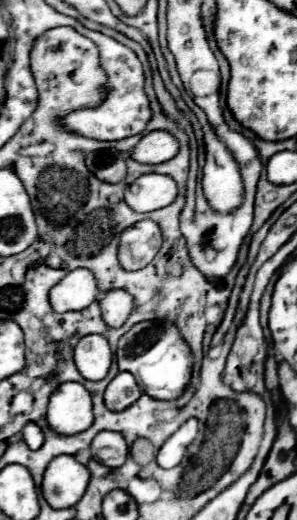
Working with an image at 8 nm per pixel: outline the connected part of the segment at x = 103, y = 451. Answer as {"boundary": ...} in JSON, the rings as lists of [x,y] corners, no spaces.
{"boundary":[[[118,432],[96,434],[90,450],[92,450],[94,460],[108,468],[118,468],[128,458],[128,446],[126,446],[122,434],[118,434]]]}

